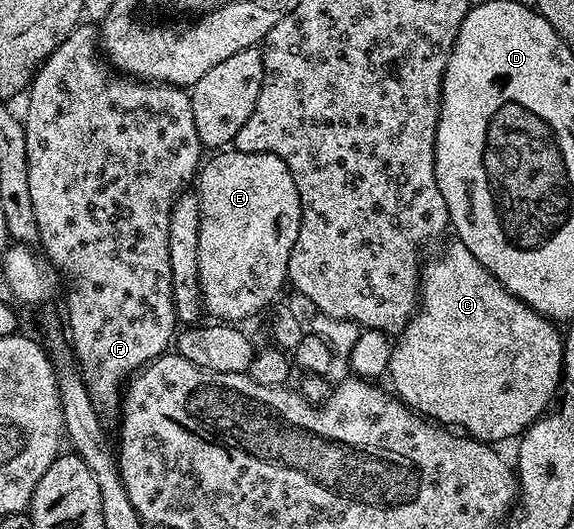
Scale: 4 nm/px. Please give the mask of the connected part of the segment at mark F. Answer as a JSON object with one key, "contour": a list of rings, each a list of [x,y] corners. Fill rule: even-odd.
{"contour":[[[79,24],[49,53],[48,58],[37,68],[32,82],[27,87],[29,107],[23,113],[25,135],[27,136],[27,188],[31,188],[31,208],[35,208],[37,242],[45,252],[54,270],[60,272],[69,281],[69,330],[67,338],[71,343],[75,361],[85,379],[87,392],[94,402],[96,410],[107,416],[120,407],[123,387],[127,379],[136,374],[142,366],[154,362],[170,349],[179,323],[173,303],[173,285],[171,284],[171,256],[167,252],[167,236],[171,224],[173,203],[181,197],[189,180],[198,173],[202,165],[203,147],[199,132],[195,132],[195,116],[191,116],[189,90],[180,86],[169,86],[165,82],[146,82],[140,78],[130,78],[120,72],[114,72],[108,61],[102,60],[99,49],[99,30],[96,25]]]}

